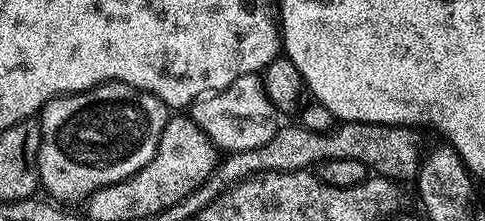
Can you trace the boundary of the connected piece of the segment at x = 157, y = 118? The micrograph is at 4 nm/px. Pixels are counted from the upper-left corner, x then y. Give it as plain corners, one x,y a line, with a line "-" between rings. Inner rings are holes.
116,82
100,84
99,87
89,88
88,90
86,90
86,92
75,92
68,96
56,96
54,100
48,100
48,102
45,103
44,108
42,108
39,113
39,123
41,125
41,146
39,148
39,162
41,163
41,165
39,166
39,174
41,175
40,187
42,189
46,188
46,190
49,191
51,195
54,196
50,197
52,197
52,199
57,202
65,202
61,200
84,201
92,192
98,192
98,190
100,190
101,188
106,188
107,186
111,186
112,184
118,184
118,182
120,182
121,180
126,180
128,176
130,176
131,174
135,174
143,166
147,166
147,162
151,162
151,158
153,157
153,155
157,153
157,147
159,146
159,138
163,134
163,126
166,124
166,122
169,121
170,115
171,115
170,109
166,108
164,102
162,102
162,100
160,100
159,97
152,96
150,92
141,92
138,90
138,88
133,88
129,84
119,84

